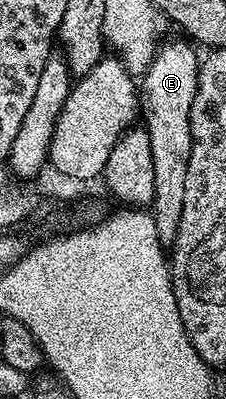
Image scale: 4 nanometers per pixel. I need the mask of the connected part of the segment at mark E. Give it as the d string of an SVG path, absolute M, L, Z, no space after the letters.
M182 40L159 43L152 62L140 80L140 108L144 113L144 120L146 116L144 127L148 142L152 142L152 171L155 172L156 190L152 215L156 222L156 234L163 246L174 244L180 228L184 185L187 184L188 160L193 140L189 116L193 98L198 93L200 56L194 53L196 48L193 43Z

